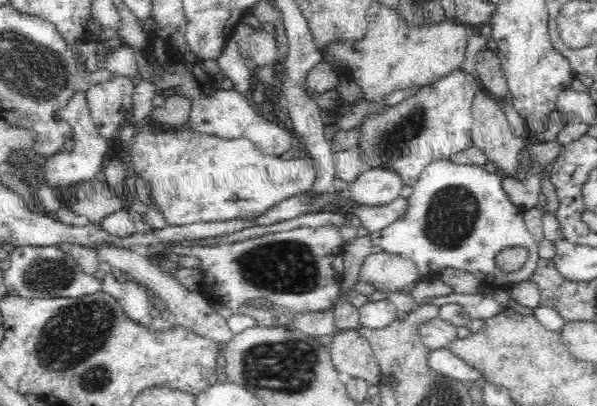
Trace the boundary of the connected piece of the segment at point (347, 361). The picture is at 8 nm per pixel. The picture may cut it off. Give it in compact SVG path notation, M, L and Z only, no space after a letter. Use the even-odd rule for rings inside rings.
M341 330L333 335L329 345L333 367L337 372L345 372L352 378L365 380L369 385L377 385L384 379L374 350L356 330Z

